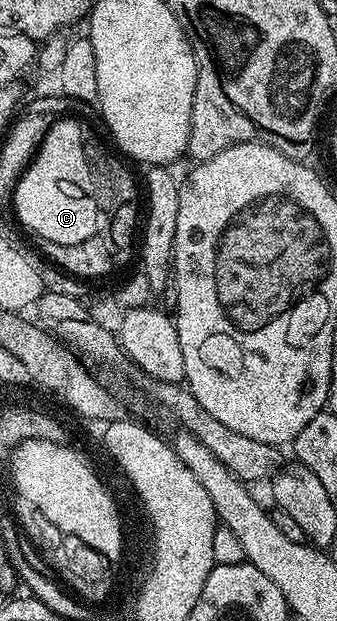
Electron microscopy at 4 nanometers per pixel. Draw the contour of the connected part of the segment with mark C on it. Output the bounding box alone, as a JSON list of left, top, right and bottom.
[16,117,97,244]

